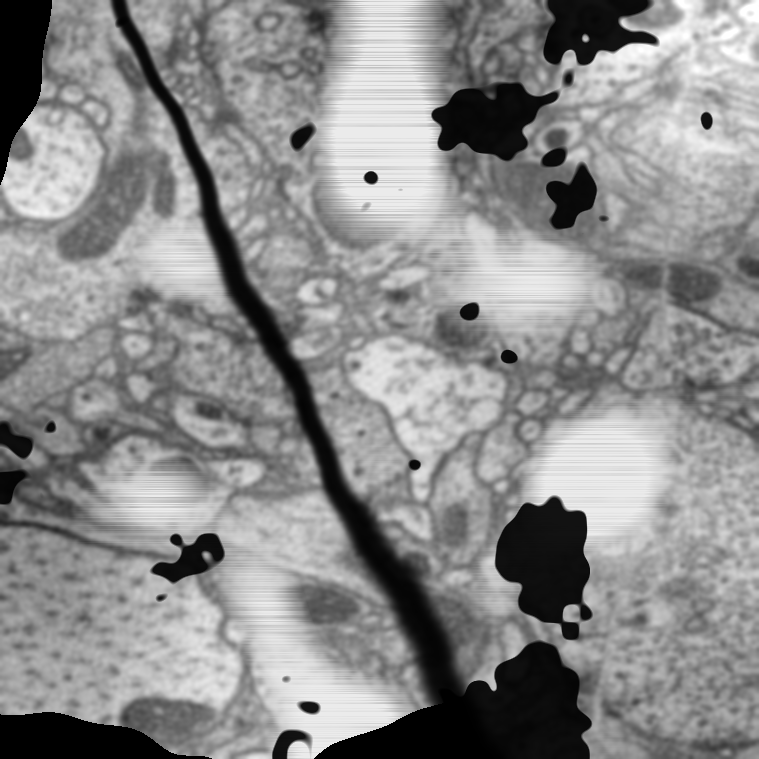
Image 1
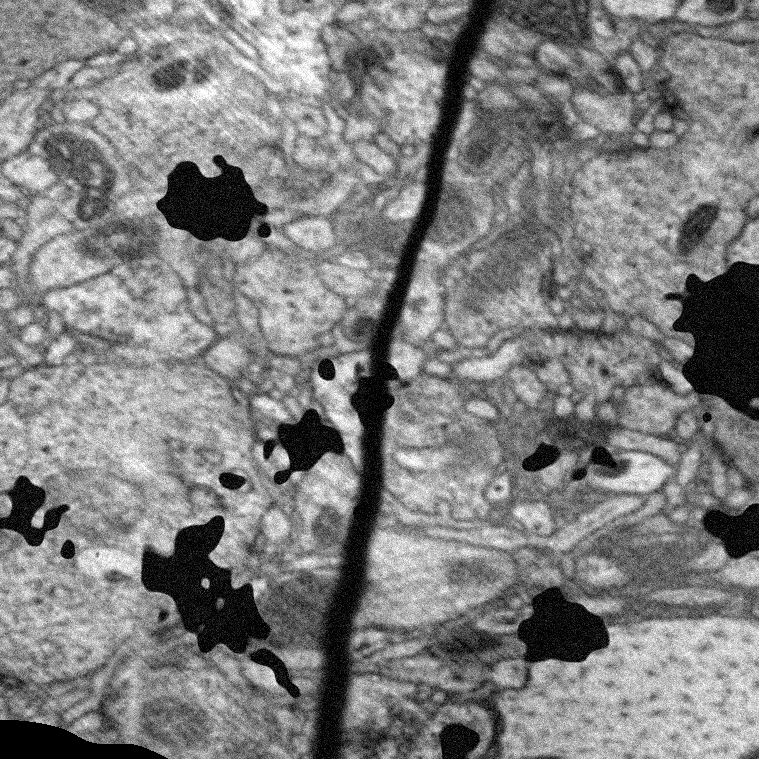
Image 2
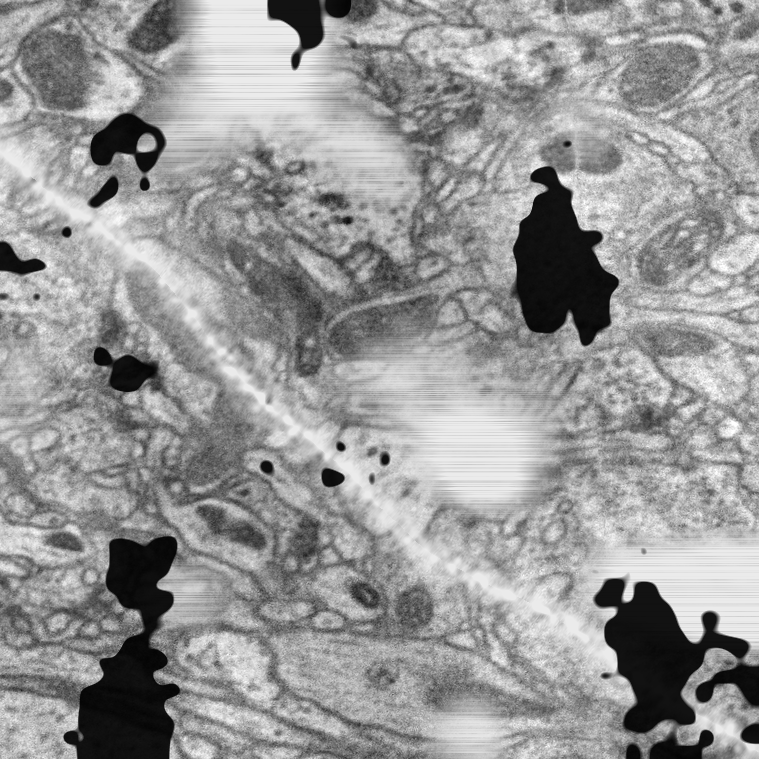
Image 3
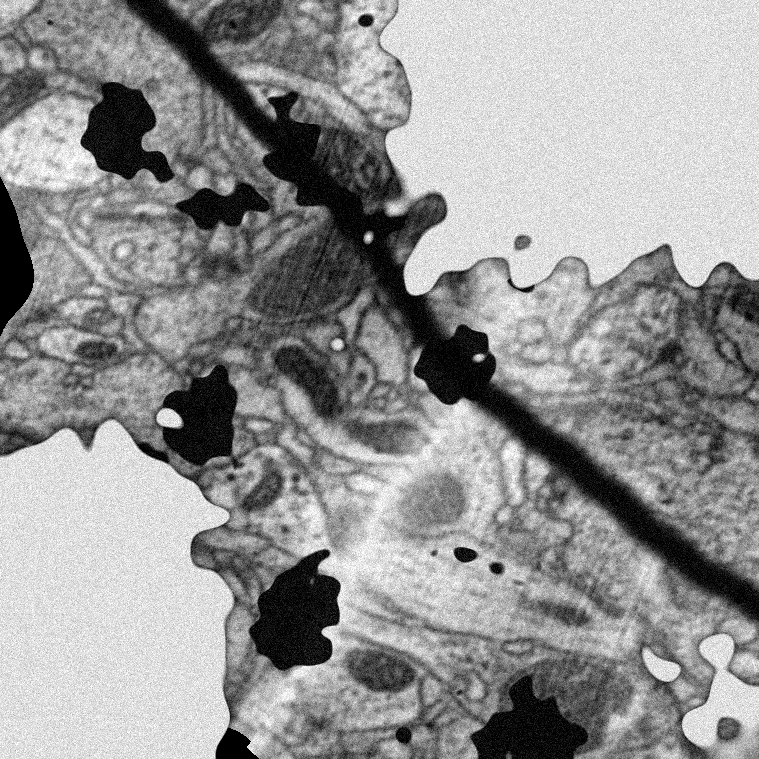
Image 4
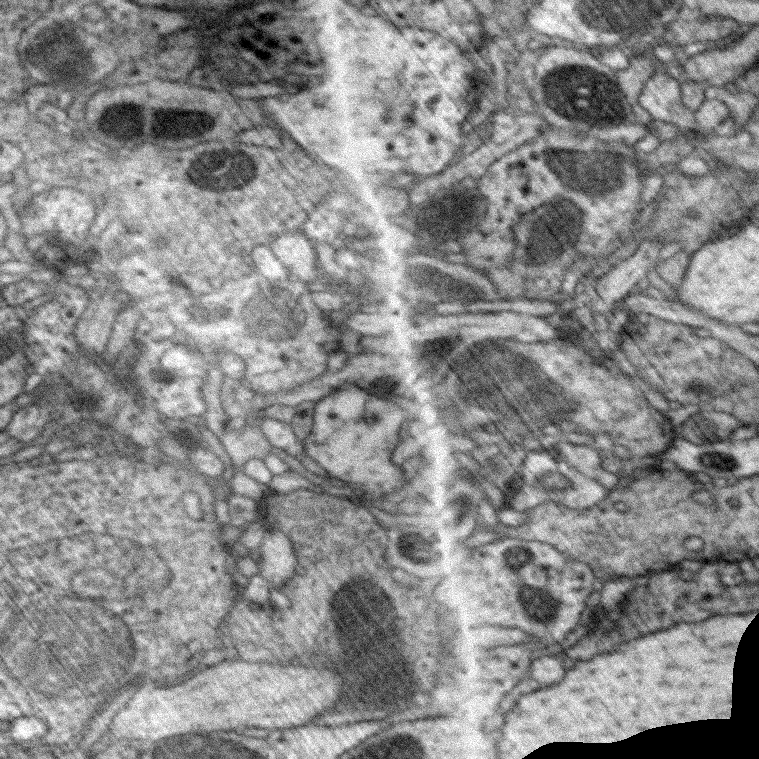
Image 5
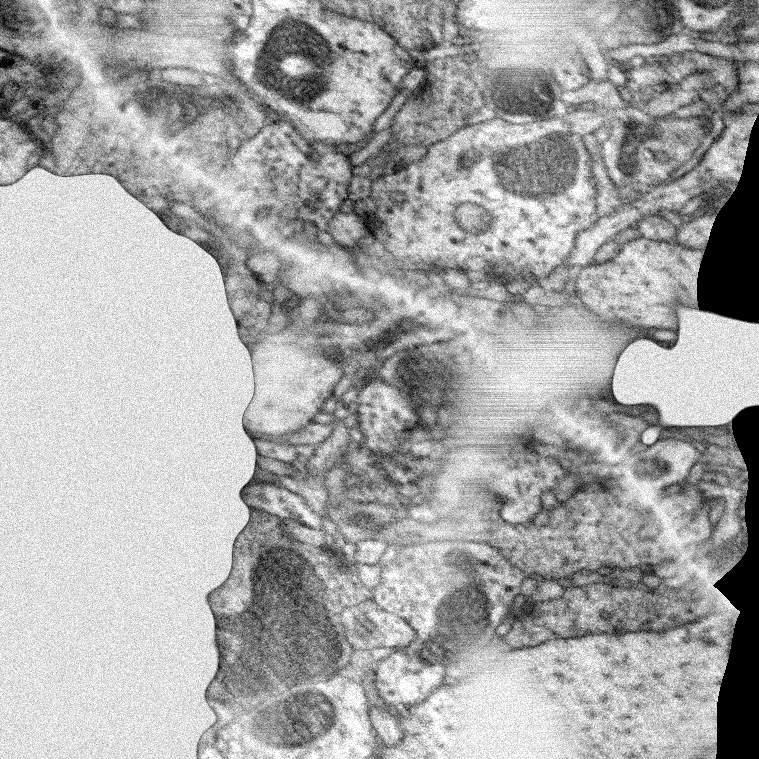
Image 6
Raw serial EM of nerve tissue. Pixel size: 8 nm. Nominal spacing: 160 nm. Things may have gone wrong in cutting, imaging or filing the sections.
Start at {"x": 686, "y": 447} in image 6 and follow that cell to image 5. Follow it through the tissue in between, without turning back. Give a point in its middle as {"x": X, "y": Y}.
{"x": 742, "y": 459}

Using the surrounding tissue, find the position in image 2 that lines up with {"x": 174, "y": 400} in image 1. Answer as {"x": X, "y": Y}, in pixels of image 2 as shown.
{"x": 623, "y": 466}

